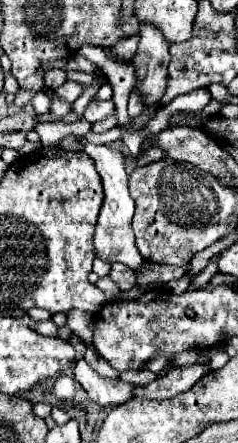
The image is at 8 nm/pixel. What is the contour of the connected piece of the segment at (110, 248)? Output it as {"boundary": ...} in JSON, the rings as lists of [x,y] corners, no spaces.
{"boundary":[[[76,140],[78,146],[82,146],[82,150],[96,162],[96,170],[102,178],[102,186],[104,186],[104,204],[98,216],[98,226],[96,226],[96,234],[94,234],[94,246],[96,246],[96,256],[108,262],[122,262],[126,266],[130,266],[132,270],[140,268],[144,264],[144,260],[140,258],[136,244],[134,244],[134,234],[130,228],[130,220],[134,216],[134,200],[130,198],[128,192],[128,174],[124,170],[124,156],[120,150],[110,148],[110,146],[96,146],[92,142],[80,142]]]}

